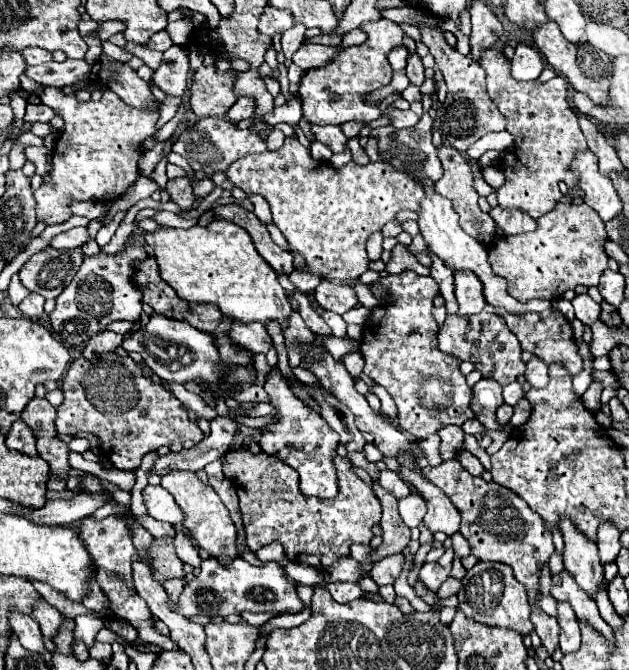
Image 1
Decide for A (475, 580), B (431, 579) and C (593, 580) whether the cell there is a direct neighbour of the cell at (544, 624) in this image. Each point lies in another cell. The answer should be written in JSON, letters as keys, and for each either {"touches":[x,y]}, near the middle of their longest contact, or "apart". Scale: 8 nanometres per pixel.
{"A":{"touches":[531,621]},"B":"apart","C":"apart"}

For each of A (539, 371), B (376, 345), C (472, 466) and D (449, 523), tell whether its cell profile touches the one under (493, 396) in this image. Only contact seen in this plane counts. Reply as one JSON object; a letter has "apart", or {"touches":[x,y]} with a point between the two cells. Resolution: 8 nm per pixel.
{"A":"apart","B":{"touches":[470,403]},"C":"apart","D":"apart"}

